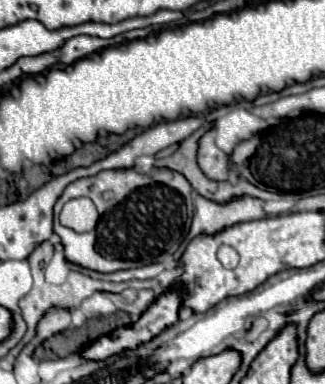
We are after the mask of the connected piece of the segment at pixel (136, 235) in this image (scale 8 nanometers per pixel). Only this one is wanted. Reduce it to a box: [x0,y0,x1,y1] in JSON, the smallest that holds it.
[53,169,193,273]

